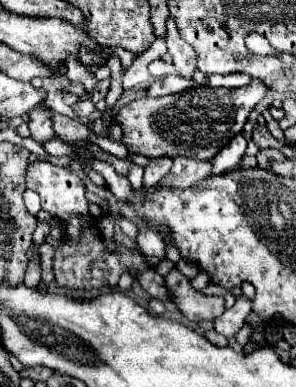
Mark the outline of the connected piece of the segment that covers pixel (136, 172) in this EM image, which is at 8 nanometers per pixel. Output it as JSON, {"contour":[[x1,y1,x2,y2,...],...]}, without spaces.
{"contour":[[133,163,128,174,128,180,131,182,133,188,135,190,138,190,140,193,144,193,142,186,143,175,144,168,140,165]]}

